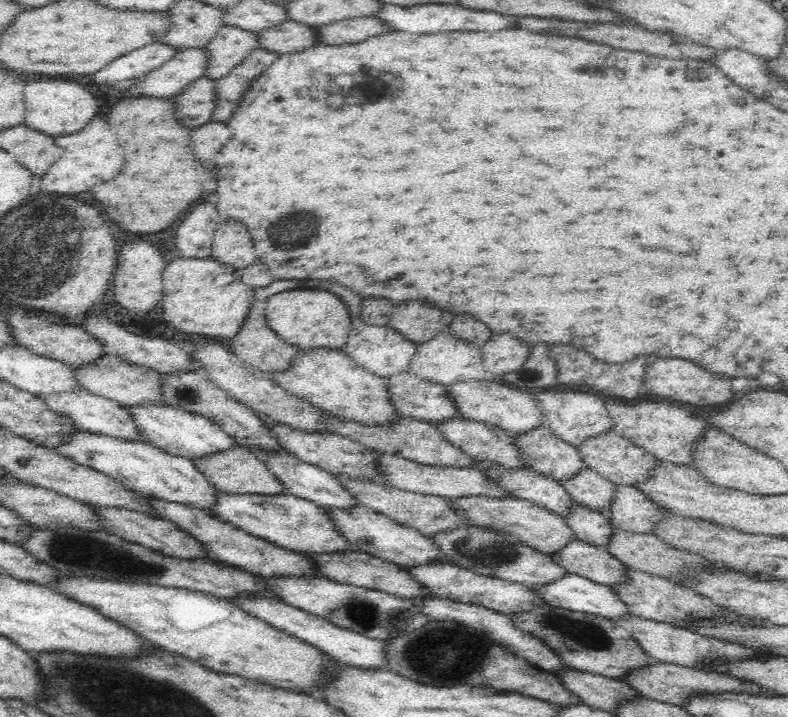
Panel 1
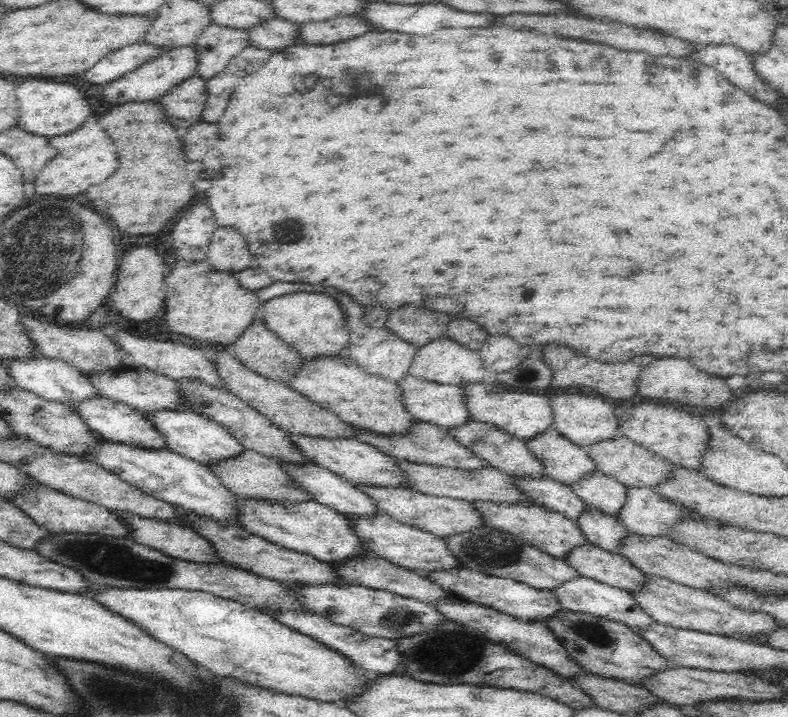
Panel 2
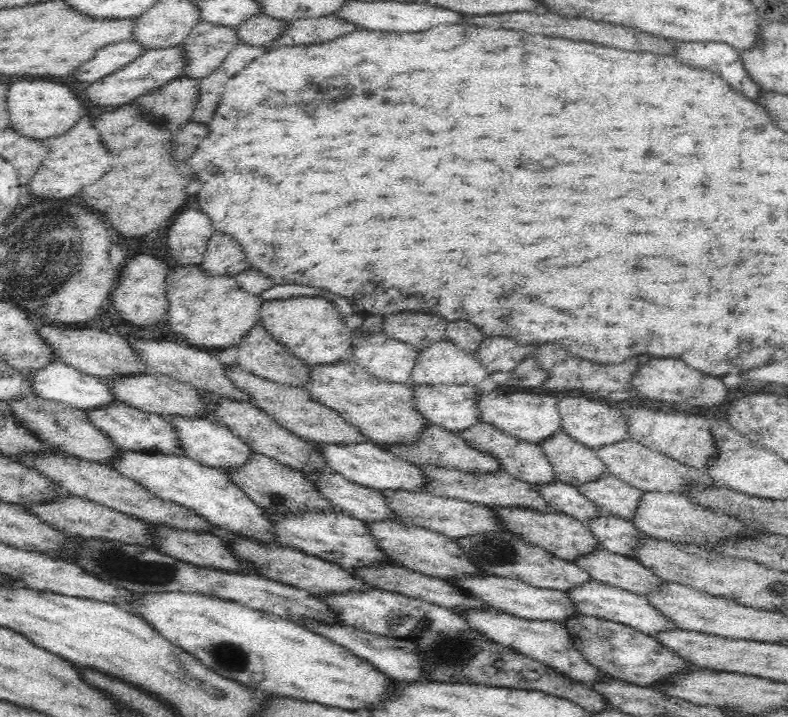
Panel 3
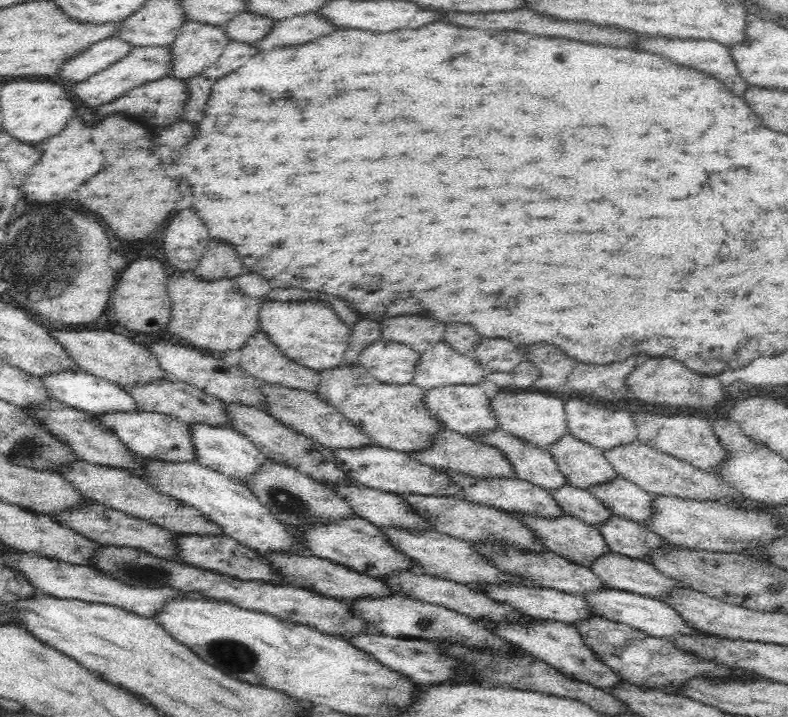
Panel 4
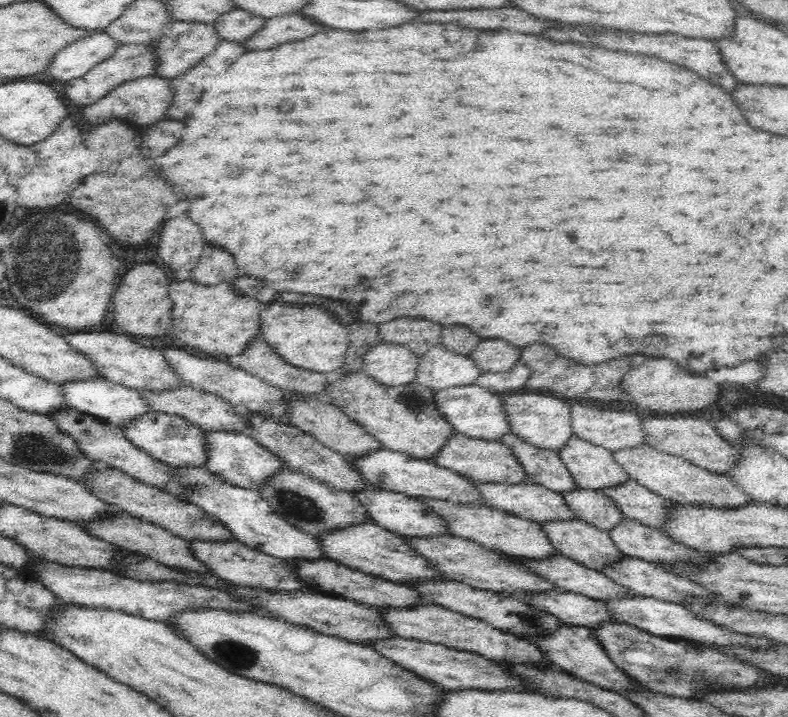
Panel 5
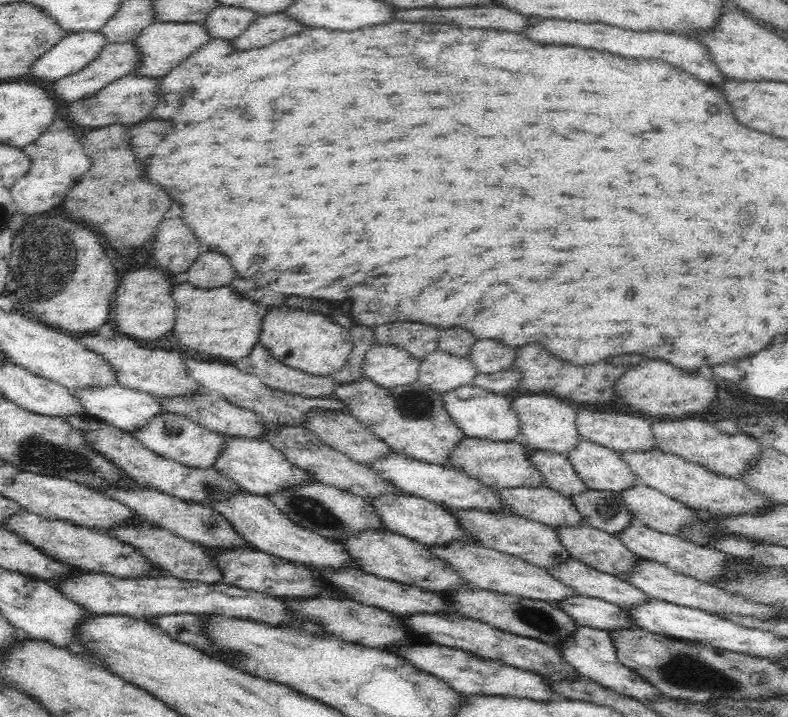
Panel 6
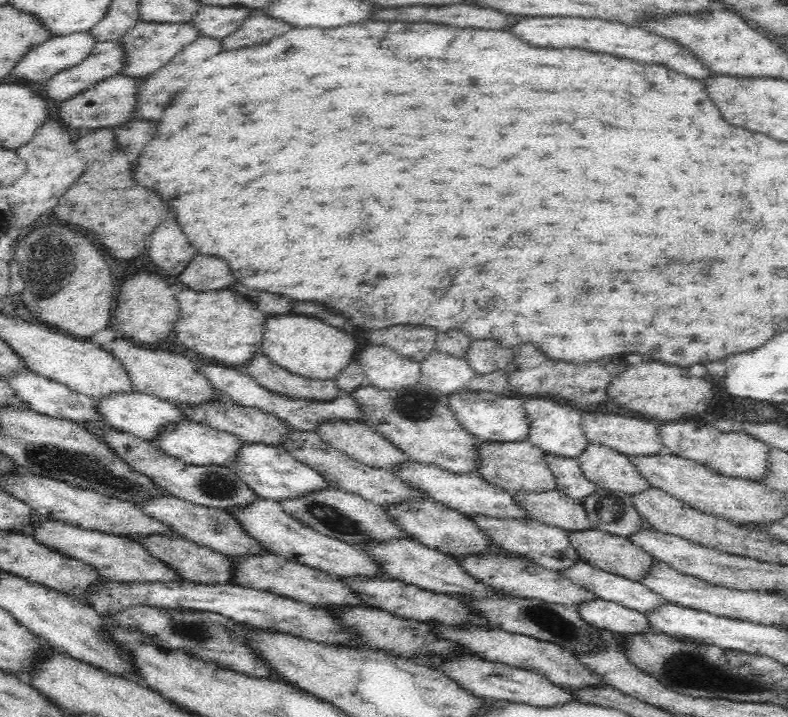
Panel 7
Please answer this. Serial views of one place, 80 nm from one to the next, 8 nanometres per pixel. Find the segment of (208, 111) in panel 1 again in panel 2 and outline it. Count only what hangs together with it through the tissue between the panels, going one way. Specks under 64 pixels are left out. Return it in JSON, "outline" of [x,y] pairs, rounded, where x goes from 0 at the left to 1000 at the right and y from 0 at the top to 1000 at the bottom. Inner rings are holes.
{"outline":[[[249,103],[217,123],[213,134],[203,139],[216,173],[223,179],[241,179],[254,170],[261,145],[261,112]]]}

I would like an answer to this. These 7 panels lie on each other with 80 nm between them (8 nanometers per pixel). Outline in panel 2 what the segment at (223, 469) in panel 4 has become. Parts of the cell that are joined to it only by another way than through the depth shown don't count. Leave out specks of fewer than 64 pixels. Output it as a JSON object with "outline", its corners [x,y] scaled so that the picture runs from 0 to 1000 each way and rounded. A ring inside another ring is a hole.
{"outline":[[[223,569],[197,570],[193,575],[183,575],[183,582],[190,587],[190,593],[207,609],[211,625],[223,633],[247,642],[258,649],[302,636],[308,622],[302,618],[288,600],[266,582],[254,579],[242,572]]]}

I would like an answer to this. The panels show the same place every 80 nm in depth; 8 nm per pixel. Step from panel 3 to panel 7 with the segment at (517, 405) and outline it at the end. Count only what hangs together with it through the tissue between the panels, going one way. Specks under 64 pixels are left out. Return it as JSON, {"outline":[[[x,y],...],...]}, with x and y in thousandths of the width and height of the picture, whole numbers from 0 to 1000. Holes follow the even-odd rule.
{"outline":[[[683,554],[662,555],[662,568],[665,568],[665,582],[670,584],[669,616],[679,625],[688,626],[693,632],[730,640],[739,628],[744,626],[747,615],[736,598],[737,573],[706,561],[703,556]]]}

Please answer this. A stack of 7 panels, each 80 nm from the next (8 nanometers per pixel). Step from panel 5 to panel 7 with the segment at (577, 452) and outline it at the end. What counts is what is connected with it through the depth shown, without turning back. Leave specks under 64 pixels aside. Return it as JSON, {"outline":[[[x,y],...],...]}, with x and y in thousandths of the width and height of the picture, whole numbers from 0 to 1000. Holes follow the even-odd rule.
{"outline":[[[747,618],[731,636],[731,643],[739,654],[739,662],[758,679],[796,690],[810,689],[826,679],[794,635],[772,622]]]}

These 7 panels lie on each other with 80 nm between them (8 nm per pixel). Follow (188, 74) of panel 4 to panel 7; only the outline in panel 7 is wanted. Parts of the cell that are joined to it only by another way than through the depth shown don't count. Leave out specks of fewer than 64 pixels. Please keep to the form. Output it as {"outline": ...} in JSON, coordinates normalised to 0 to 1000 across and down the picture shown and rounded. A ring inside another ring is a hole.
{"outline":[[[175,29],[171,38],[154,53],[159,70],[159,91],[155,105],[183,109],[211,92],[226,74],[244,61],[255,47],[242,32],[198,32]]]}

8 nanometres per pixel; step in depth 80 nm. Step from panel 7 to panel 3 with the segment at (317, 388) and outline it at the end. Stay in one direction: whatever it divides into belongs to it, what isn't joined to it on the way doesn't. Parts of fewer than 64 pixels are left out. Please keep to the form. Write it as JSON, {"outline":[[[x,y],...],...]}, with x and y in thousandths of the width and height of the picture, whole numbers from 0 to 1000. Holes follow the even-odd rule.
{"outline":[[[331,449],[325,452],[322,457],[317,457],[317,462],[307,476],[299,480],[299,484],[301,508],[315,520],[353,536],[373,540],[383,540],[383,536],[393,529],[395,512],[392,509],[386,510],[360,481],[348,474],[345,467],[332,456]]]}

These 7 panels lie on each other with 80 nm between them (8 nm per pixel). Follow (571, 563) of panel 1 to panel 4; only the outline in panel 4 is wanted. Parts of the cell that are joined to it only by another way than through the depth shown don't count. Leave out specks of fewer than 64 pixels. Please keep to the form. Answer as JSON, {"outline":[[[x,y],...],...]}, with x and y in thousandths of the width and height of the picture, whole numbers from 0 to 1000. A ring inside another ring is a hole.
{"outline":[[[777,770],[754,778],[744,791],[759,803],[769,820],[803,826],[831,835],[843,831],[850,820],[867,817],[858,809],[841,803],[820,781],[797,778]]]}

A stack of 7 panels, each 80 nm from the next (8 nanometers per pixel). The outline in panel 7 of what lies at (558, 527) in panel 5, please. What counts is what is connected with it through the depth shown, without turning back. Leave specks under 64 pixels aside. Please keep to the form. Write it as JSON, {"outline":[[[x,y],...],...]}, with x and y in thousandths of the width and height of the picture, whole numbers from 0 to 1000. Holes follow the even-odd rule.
{"outline":[[[755,736],[721,741],[721,757],[734,771],[735,781],[754,788],[758,794],[766,794],[769,798],[779,799],[782,803],[789,803],[796,809],[813,809],[829,781],[827,775],[797,755],[794,749],[756,739]]]}

